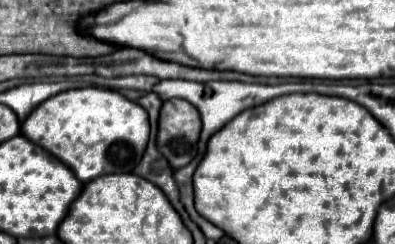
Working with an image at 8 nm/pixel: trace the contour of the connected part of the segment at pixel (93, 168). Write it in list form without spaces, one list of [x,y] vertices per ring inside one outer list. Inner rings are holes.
[[[80,88],[56,94],[48,98],[48,102],[40,104],[40,108],[36,108],[32,116],[24,120],[22,134],[32,142],[36,142],[38,146],[44,146],[56,158],[60,158],[68,168],[72,168],[76,178],[80,178],[80,182],[86,184],[104,174],[132,172],[146,150],[150,138],[150,122],[148,122],[148,112],[140,104],[126,100],[116,90]]]

